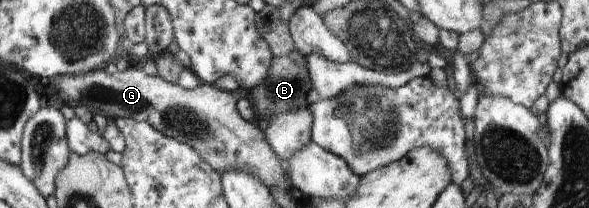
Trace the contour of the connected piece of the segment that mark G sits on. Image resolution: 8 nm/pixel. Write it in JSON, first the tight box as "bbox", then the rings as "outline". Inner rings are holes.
{"bbox":[49,66,288,188],"outline":[[[133,66],[111,75],[95,69],[74,76],[53,77],[49,83],[55,93],[58,91],[59,99],[65,105],[81,103],[90,107],[94,113],[101,113],[113,121],[134,118],[149,122],[168,137],[189,143],[219,174],[235,169],[253,173],[271,188],[288,185],[284,162],[271,150],[264,133],[237,112],[239,91],[231,93],[208,84],[187,90],[165,81],[159,75],[148,75],[143,69]]]}

